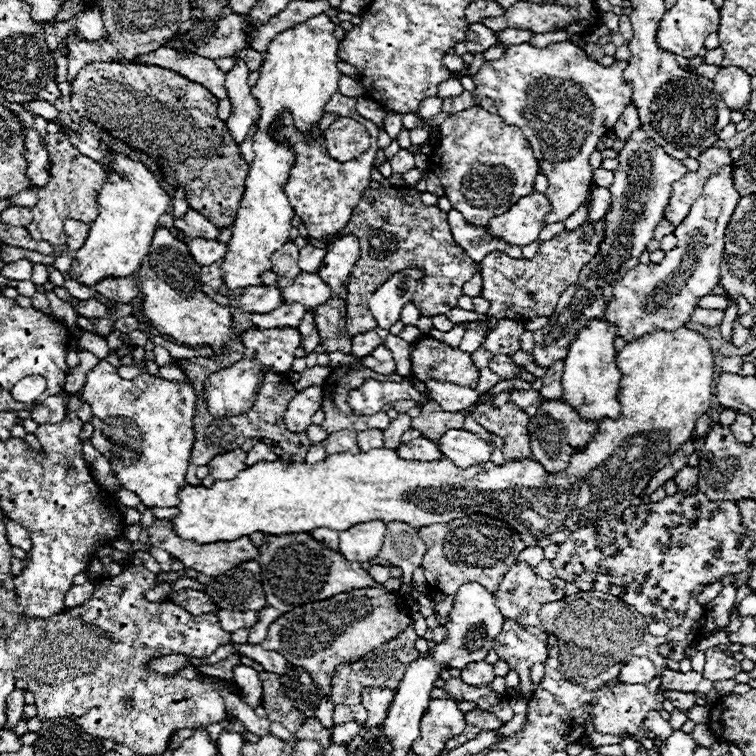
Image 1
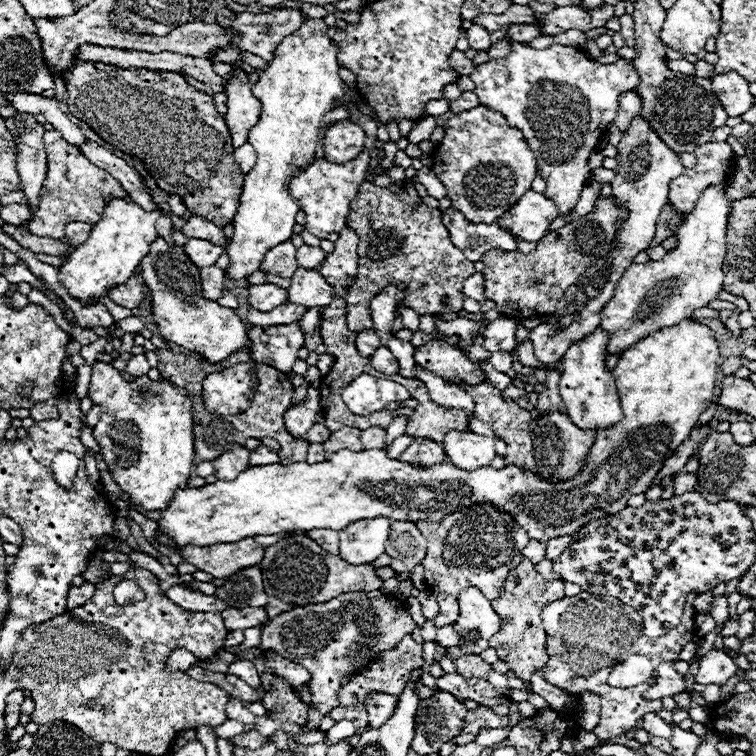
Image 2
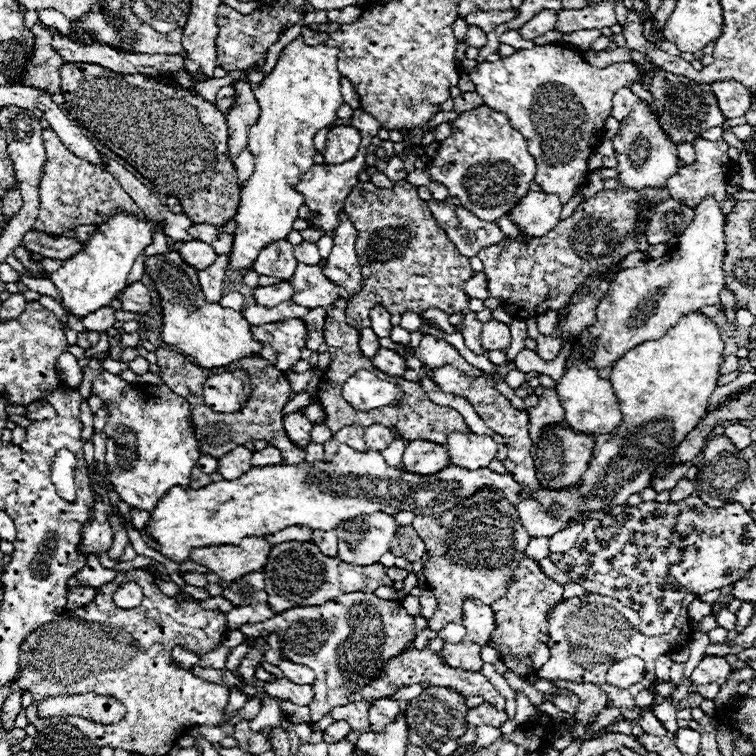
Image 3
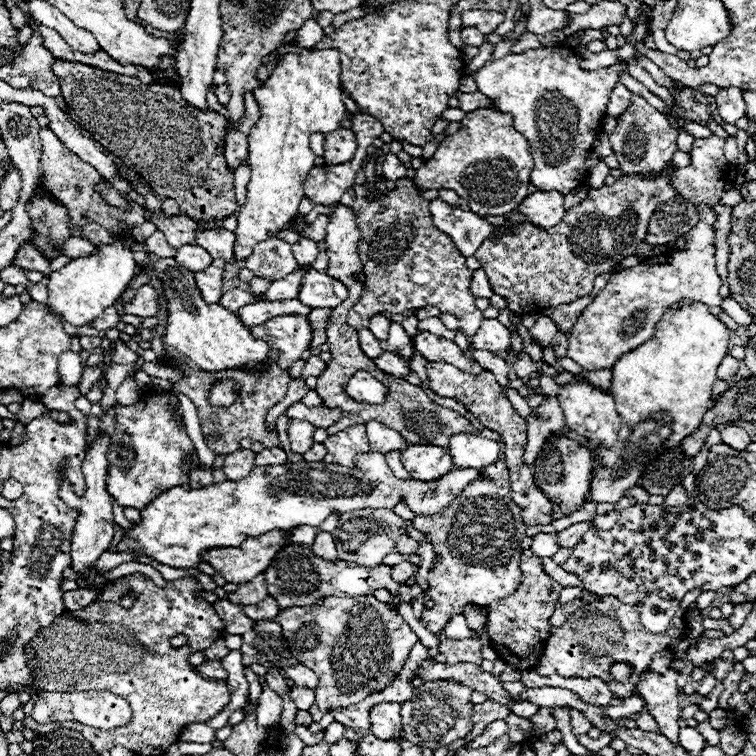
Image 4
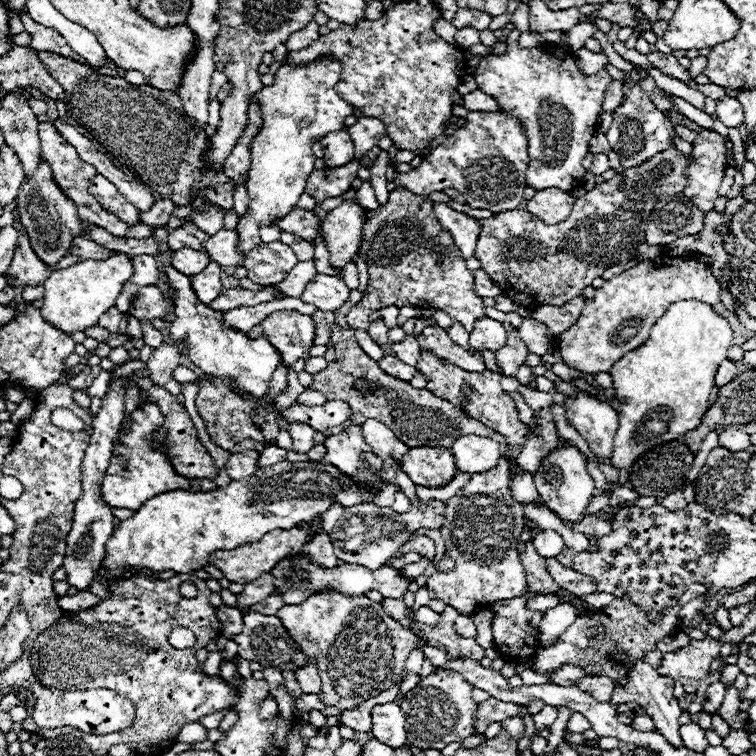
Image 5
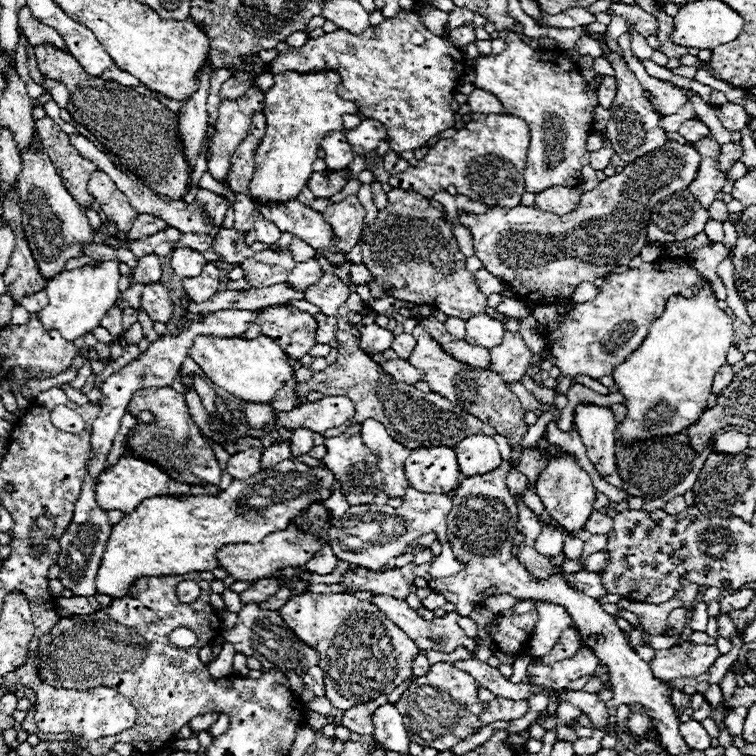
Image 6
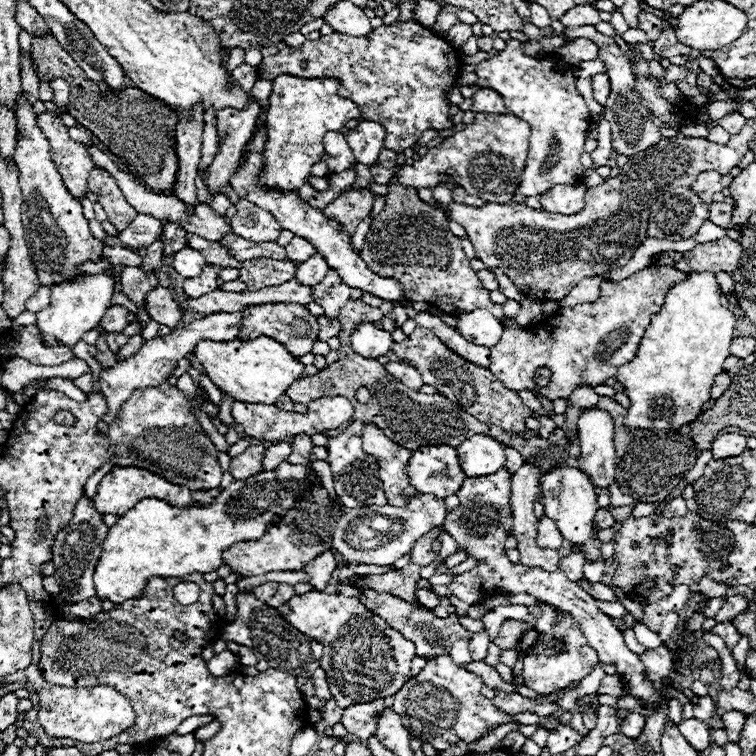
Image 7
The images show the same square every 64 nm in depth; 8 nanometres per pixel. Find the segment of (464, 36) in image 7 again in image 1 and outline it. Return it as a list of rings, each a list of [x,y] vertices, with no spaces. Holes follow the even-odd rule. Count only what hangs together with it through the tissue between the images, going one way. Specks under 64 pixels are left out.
[[[470,24],[466,30],[466,48],[470,54],[480,54],[496,44],[496,34],[484,24]]]

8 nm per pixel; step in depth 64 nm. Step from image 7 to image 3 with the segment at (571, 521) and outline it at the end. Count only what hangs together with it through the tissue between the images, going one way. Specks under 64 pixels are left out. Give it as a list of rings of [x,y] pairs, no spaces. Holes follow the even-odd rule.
[[[548,424],[538,444],[534,446],[534,466],[536,466],[536,478],[544,488],[566,488],[570,484],[576,484],[582,476],[582,472],[590,464],[594,448],[594,436],[574,432],[568,424]]]

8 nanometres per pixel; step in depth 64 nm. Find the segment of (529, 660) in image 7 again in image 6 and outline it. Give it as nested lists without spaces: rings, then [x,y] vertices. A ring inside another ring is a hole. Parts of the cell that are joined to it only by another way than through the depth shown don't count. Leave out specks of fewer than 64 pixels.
[[[582,648],[574,658],[560,660],[558,664],[544,666],[540,660],[534,660],[528,666],[528,674],[534,676],[532,684],[542,684],[546,688],[566,688],[570,682],[590,676],[598,666],[598,658],[592,650]]]

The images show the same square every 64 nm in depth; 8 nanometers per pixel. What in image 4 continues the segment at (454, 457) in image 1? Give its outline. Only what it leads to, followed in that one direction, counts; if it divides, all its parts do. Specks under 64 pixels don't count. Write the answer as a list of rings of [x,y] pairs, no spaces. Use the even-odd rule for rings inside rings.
[[[454,434],[450,436],[448,452],[456,468],[486,468],[494,464],[500,454],[500,446],[496,440],[478,436],[478,434]]]

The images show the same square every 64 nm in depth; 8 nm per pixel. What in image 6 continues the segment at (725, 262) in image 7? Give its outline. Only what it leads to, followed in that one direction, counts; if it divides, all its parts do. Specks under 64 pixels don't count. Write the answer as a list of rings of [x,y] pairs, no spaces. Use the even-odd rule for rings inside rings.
[[[716,242],[714,246],[706,246],[706,248],[696,248],[694,252],[688,254],[688,263],[700,268],[700,272],[714,284],[712,287],[718,300],[727,298],[723,281],[717,275],[718,264],[726,258],[724,254],[728,256],[728,250],[722,242]]]

